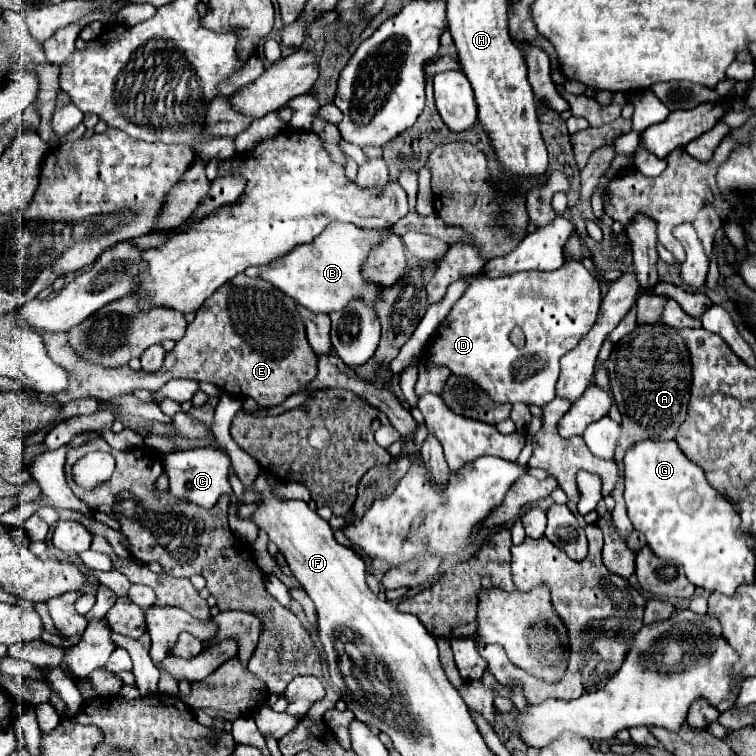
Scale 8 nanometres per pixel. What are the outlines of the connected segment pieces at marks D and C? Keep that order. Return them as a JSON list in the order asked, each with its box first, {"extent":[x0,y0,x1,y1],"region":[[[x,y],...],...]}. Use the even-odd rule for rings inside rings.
[{"extent":[427,262,601,406],"region":[[[565,262],[559,270],[553,270],[553,272],[515,272],[515,274],[509,274],[509,276],[501,276],[501,278],[481,278],[481,276],[471,276],[469,280],[469,286],[465,290],[465,294],[457,300],[455,308],[449,312],[449,316],[443,320],[443,324],[439,326],[439,330],[435,332],[435,336],[429,340],[429,346],[427,346],[427,354],[431,356],[431,360],[435,364],[441,364],[441,366],[447,366],[453,374],[459,374],[459,376],[467,376],[471,378],[475,384],[479,384],[495,402],[523,402],[523,404],[537,404],[541,406],[541,390],[555,390],[555,362],[559,362],[569,350],[573,350],[577,346],[577,342],[581,340],[581,336],[587,332],[587,328],[591,328],[591,324],[595,322],[597,318],[597,312],[599,312],[599,306],[601,306],[601,286],[599,282],[587,272],[587,268],[581,264],[581,262]],[[519,326],[525,334],[525,346],[523,348],[517,348],[513,346],[513,342],[509,340],[509,334],[511,330]]]},{"extent":[163,446,237,508],"region":[[[203,446],[183,452],[169,452],[163,454],[163,472],[169,478],[169,494],[177,500],[185,500],[189,504],[195,504],[199,508],[213,508],[221,494],[229,494],[233,501],[237,501],[231,484],[229,484],[229,472],[231,472],[231,460],[229,456],[215,448],[215,446]]]}]

